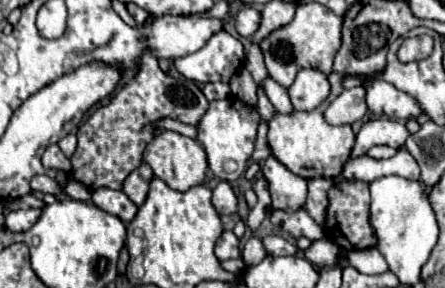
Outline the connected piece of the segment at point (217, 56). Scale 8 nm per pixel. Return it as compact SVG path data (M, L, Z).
M220 31L208 39L208 43L182 59L176 59L174 65L180 75L196 83L222 81L228 83L230 77L242 67L244 47L238 39Z

